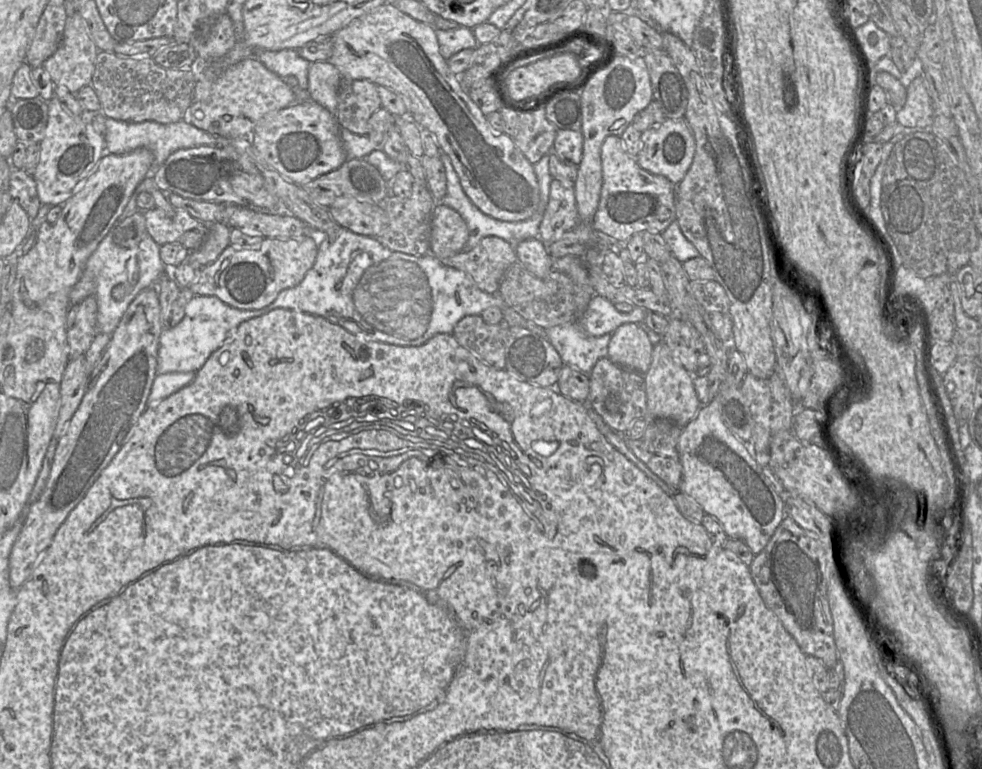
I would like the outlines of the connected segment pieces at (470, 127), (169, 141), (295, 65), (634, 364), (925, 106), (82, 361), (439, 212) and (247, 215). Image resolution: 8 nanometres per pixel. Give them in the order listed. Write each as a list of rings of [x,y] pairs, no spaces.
[[[384,3],[356,18],[336,32],[333,52],[328,60],[342,77],[366,79],[398,94],[410,117],[419,127],[431,131],[441,153],[450,157],[460,184],[470,201],[484,214],[501,221],[515,222],[529,219],[540,202],[537,177],[531,164],[505,133],[495,133],[486,116],[463,89],[459,76],[449,69],[447,60],[440,53],[435,27],[424,24],[400,11],[390,3]]]
[[[106,118],[105,129],[105,152],[121,155],[137,148],[147,148],[154,156],[154,161],[151,166],[151,172],[153,172],[153,175],[155,169],[157,169],[157,167],[159,167],[169,157],[169,155],[176,150],[201,145],[208,145],[210,147],[226,146],[229,145],[230,140],[200,130],[185,121],[169,124],[162,124],[155,121],[133,123]]]
[[[297,49],[262,50],[253,57],[281,78],[296,77],[299,87],[302,90],[308,89],[308,70],[311,63],[301,57]]]
[[[625,323],[612,334],[608,358],[645,375],[651,365],[653,348],[654,345],[640,324]]]
[[[922,76],[916,77],[906,88],[906,102],[897,110],[896,119],[899,124],[909,128],[930,128],[933,107]]]
[[[85,355],[70,359],[65,368],[60,387],[60,409],[53,437],[58,441],[79,407],[88,387],[90,374]]]
[[[436,203],[432,213],[430,253],[438,259],[461,252],[469,238],[469,231],[461,215],[451,207]]]
[[[226,205],[223,211],[223,223],[230,228],[238,228],[250,236],[275,239],[309,236],[310,229],[290,213],[271,214],[237,205]]]

